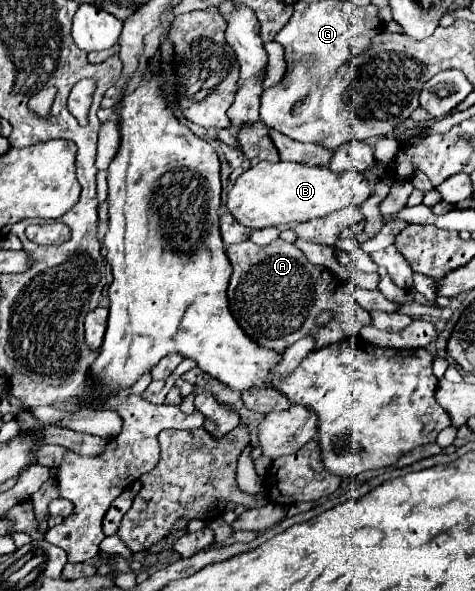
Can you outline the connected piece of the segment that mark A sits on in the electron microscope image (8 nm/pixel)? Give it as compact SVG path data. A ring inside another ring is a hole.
M244 240L226 248L230 264L234 268L228 284L230 312L240 328L256 340L262 348L270 348L284 354L288 346L304 336L316 336L316 348L324 348L340 342L342 338L358 334L370 324L370 314L362 314L362 324L340 324L342 314L332 314L326 324L318 324L318 316L326 310L316 310L316 280L324 282L330 272L322 266L314 266L306 256L286 240L276 240L270 246L256 246L252 240ZM320 270L320 272L318 272Z

